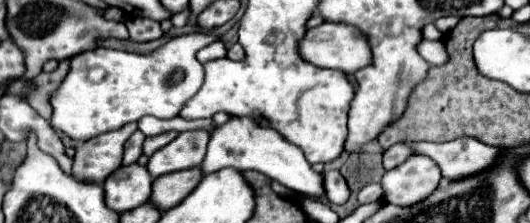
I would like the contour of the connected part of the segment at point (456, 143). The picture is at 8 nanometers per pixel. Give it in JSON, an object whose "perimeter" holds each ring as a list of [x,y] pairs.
{"perimeter":[[[456,138],[452,142],[404,142],[410,146],[416,154],[424,154],[434,158],[434,162],[440,166],[442,176],[446,180],[462,180],[468,176],[480,174],[482,170],[488,170],[498,162],[502,156],[502,148],[486,146],[480,140],[474,138]]]}

